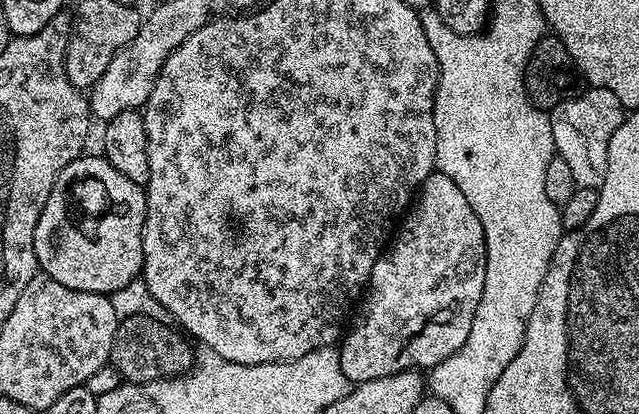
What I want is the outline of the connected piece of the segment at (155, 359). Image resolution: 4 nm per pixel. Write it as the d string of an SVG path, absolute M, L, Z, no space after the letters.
M146 314L131 316L122 318L117 323L109 362L129 384L158 382L160 378L178 378L180 374L186 374L193 367L195 350L189 345L190 339L168 321L160 322Z

